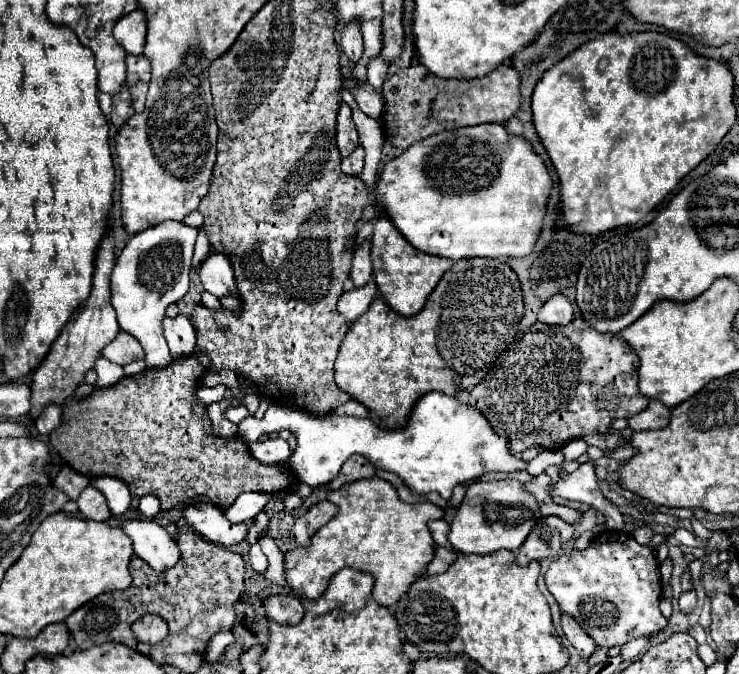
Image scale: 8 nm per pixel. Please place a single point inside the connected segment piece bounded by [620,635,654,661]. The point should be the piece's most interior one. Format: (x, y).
(628, 651)

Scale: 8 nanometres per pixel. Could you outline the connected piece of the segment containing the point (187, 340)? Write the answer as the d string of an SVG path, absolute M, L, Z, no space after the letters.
M179 314L173 320L163 320L163 332L173 358L185 356L185 354L189 356L195 350L196 334L187 316Z

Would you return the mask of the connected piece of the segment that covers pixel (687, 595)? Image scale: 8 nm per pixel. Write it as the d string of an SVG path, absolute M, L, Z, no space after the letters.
M693 588L681 594L681 598L679 598L679 610L681 610L683 614L693 612L695 604L697 604L697 596L695 596L695 590L693 590Z

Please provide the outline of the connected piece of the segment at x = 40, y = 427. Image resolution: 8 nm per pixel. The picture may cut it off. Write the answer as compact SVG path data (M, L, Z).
M47 404L39 418L35 418L35 428L39 434L49 434L51 430L61 424L61 406L59 404Z

